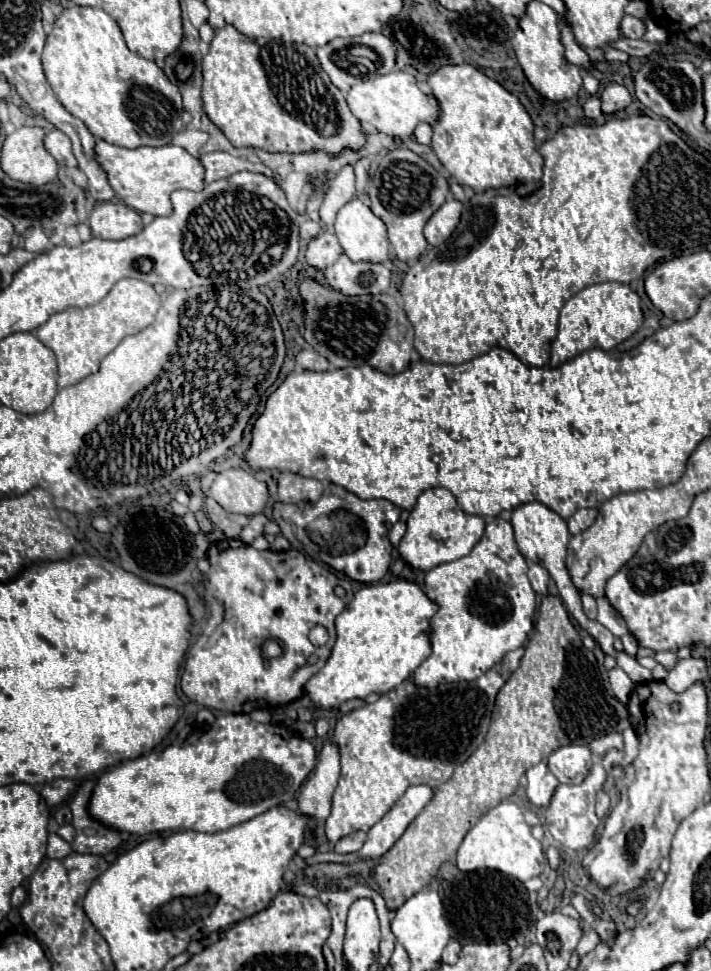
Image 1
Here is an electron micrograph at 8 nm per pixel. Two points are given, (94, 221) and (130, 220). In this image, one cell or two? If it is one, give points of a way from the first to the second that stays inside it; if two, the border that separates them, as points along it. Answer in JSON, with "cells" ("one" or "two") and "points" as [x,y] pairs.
{"cells":"one","points":[[95,224],[125,228]]}

